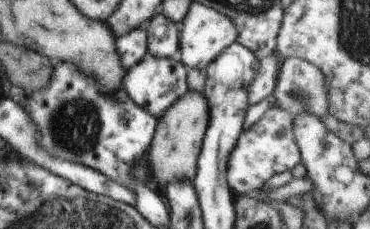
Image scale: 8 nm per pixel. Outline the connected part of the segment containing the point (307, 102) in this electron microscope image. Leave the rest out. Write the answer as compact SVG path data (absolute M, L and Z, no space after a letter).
M289 56L282 61L271 100L274 105L286 111L293 118L301 112L314 115L320 120L329 115L329 92L326 88L325 76L318 67L295 56Z

